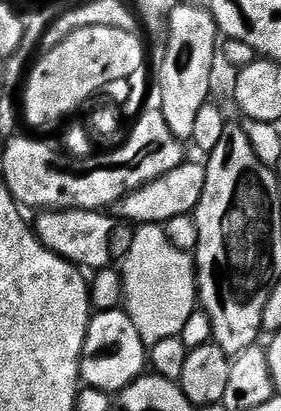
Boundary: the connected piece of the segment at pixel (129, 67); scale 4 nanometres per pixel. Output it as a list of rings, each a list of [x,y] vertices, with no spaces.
[[[88,26],[84,30],[76,30],[56,50],[42,52],[42,61],[30,72],[30,77],[26,80],[26,93],[20,96],[20,108],[24,113],[24,119],[33,121],[36,124],[49,122],[59,117],[61,112],[72,111],[72,106],[78,106],[80,101],[89,96],[94,88],[98,88],[102,82],[108,82],[112,78],[120,78],[130,74],[138,62],[140,62],[140,50],[148,50],[144,40],[140,38],[138,32],[128,30],[116,30],[112,26]]]

